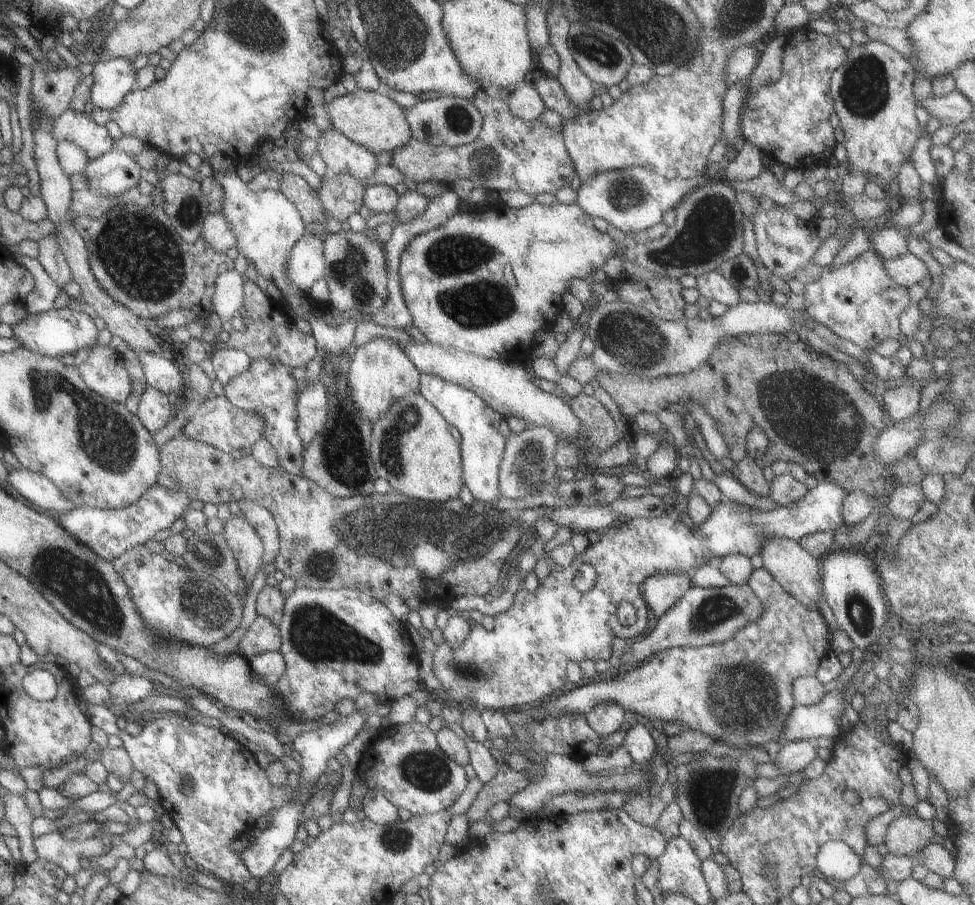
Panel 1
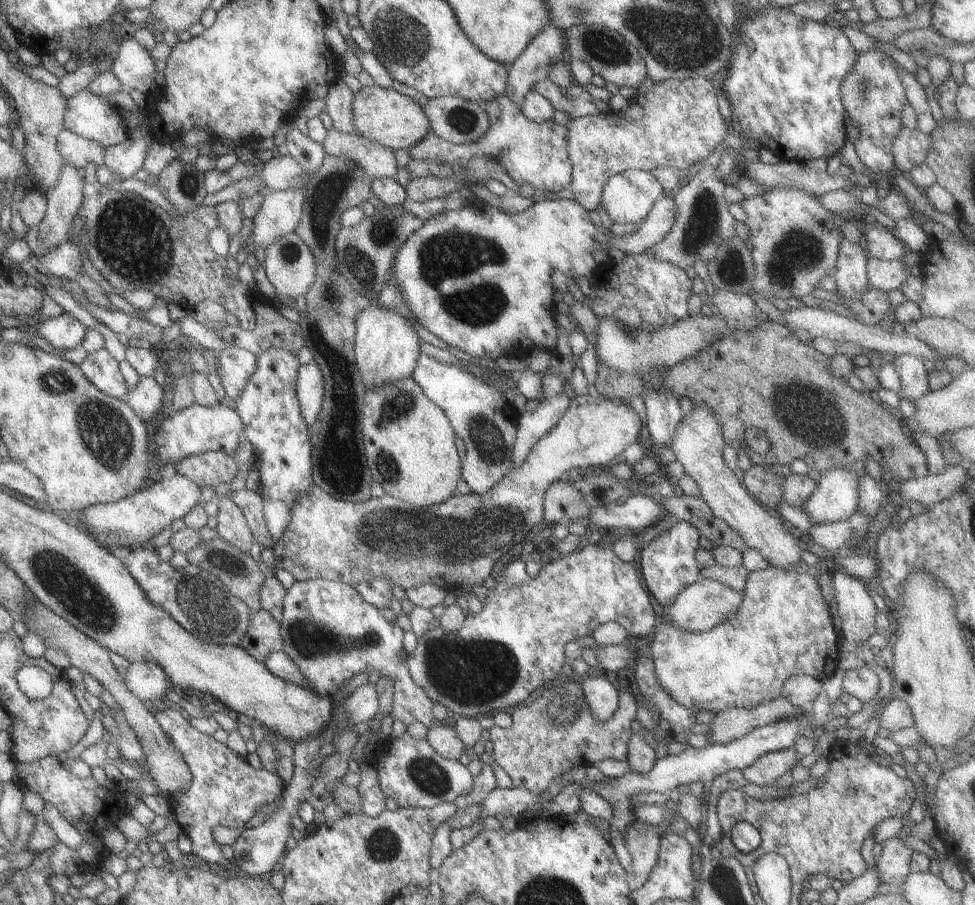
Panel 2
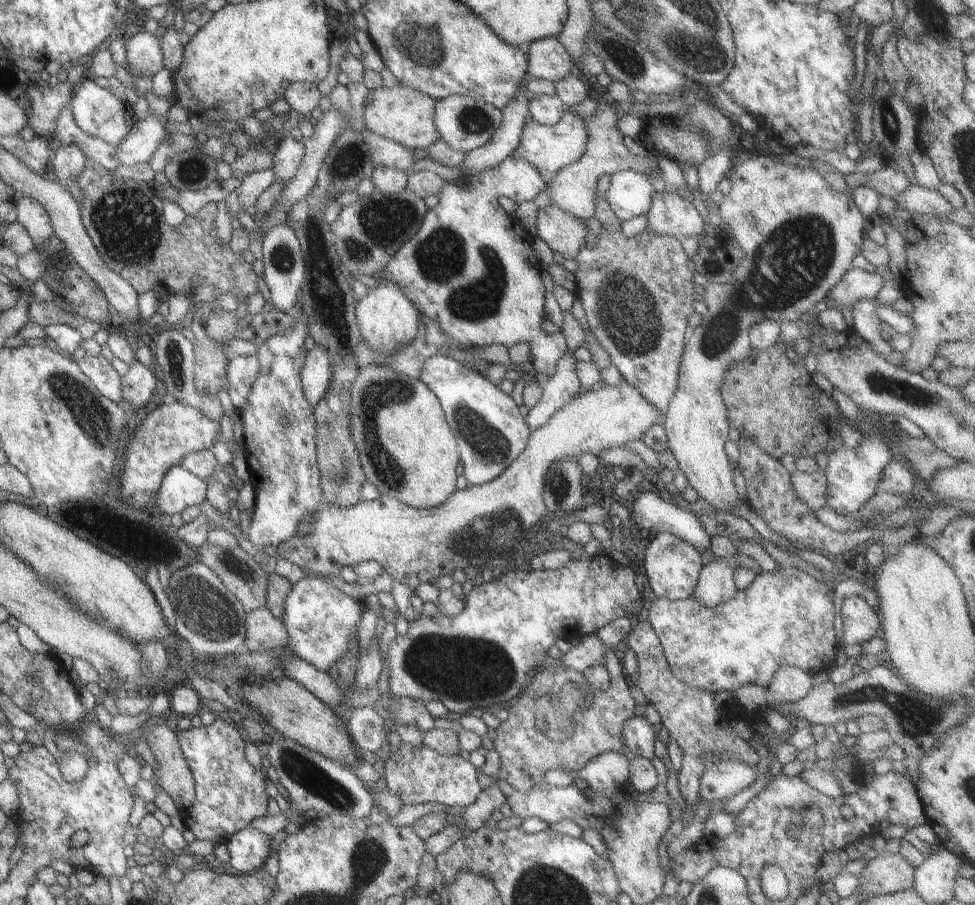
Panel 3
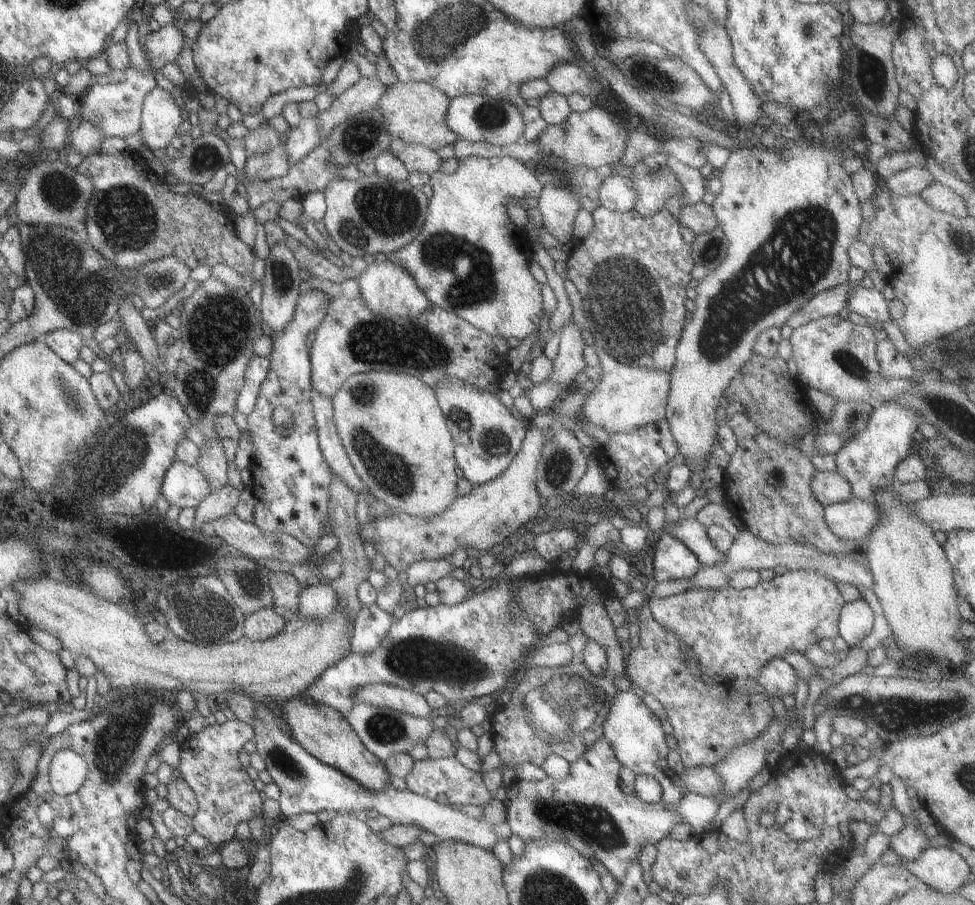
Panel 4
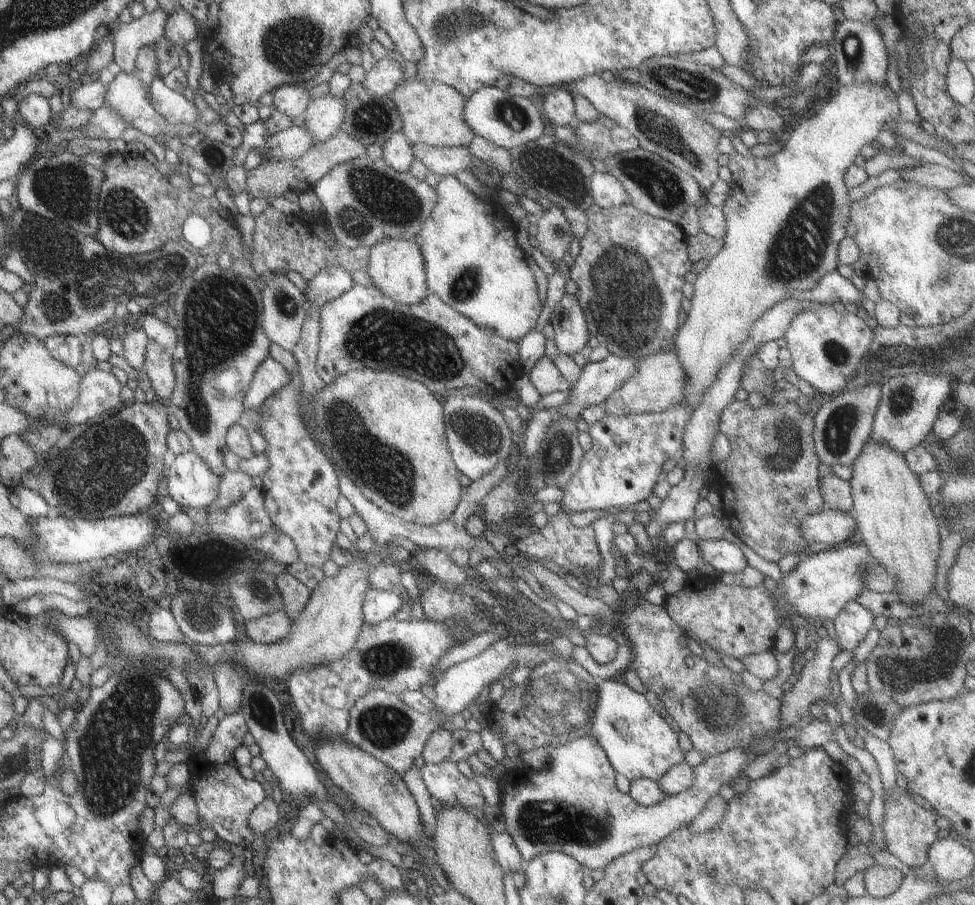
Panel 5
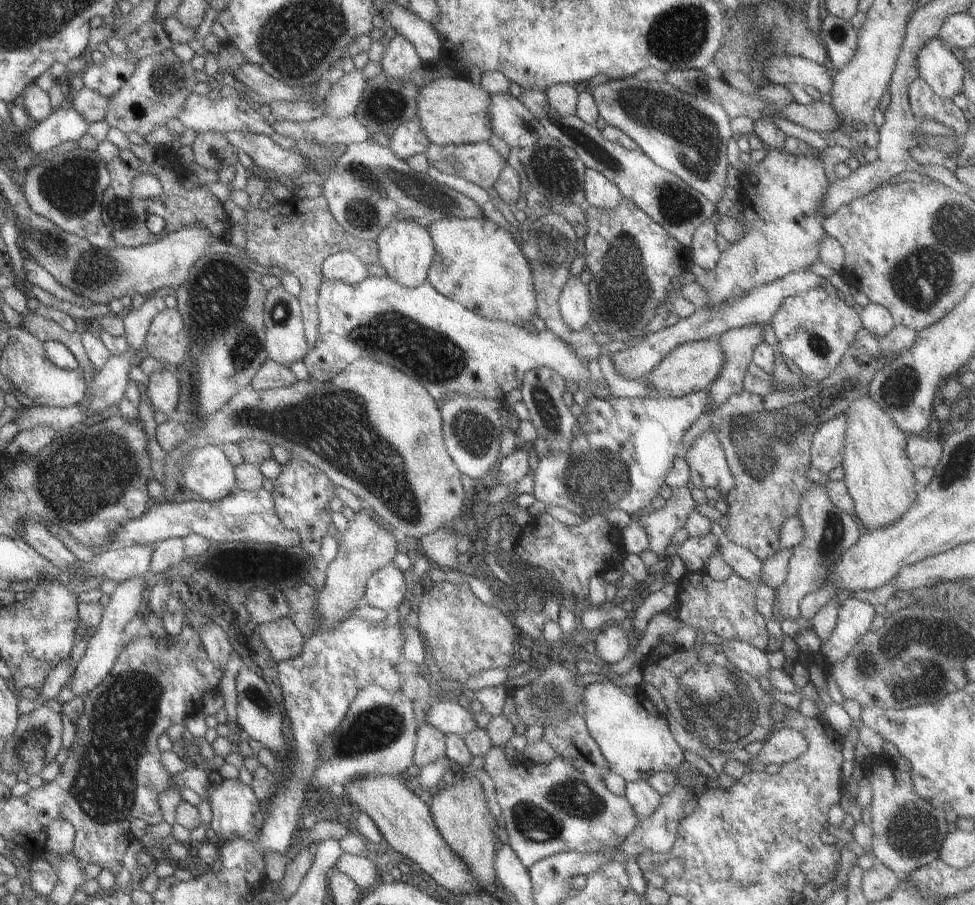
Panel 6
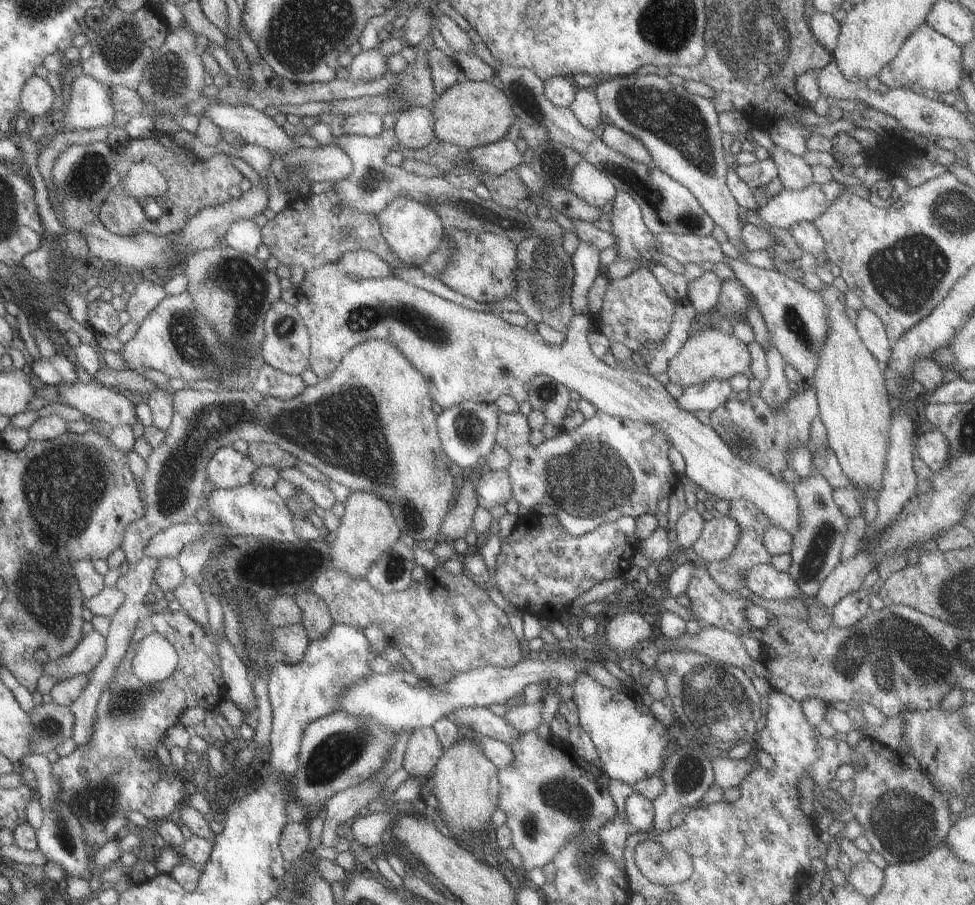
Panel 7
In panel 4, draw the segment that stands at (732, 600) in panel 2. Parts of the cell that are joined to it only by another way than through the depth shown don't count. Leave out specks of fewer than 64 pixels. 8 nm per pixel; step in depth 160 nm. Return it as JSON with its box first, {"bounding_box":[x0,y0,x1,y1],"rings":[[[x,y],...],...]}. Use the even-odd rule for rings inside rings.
{"bounding_box":[681,530,872,589],"rings":[[[743,530],[724,552],[724,559],[716,565],[706,567],[700,566],[689,582],[681,580],[681,584],[693,584],[698,589],[720,589],[728,586],[728,576],[738,570],[759,571],[761,568],[774,568],[776,565],[783,566],[787,570],[811,569],[829,577],[832,581],[849,583],[850,585],[865,586],[872,585],[871,573],[865,568],[858,555],[834,555],[818,551],[815,547],[799,543],[785,543],[772,545],[753,536],[749,531]]]}

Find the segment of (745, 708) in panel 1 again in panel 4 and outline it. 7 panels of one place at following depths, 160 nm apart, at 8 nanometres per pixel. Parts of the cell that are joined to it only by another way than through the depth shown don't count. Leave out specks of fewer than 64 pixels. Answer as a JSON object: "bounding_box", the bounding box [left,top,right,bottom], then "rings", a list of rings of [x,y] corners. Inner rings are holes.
{"bounding_box":[645,569,843,683],"rings":[[[793,569],[775,575],[769,580],[760,579],[755,586],[744,589],[723,587],[720,589],[685,590],[678,594],[645,600],[653,620],[684,642],[684,648],[704,672],[714,680],[730,683],[734,678],[752,679],[757,671],[772,658],[781,658],[786,651],[802,652],[821,638],[833,640],[838,636],[837,615],[843,600],[836,584],[825,575],[811,569]]]}

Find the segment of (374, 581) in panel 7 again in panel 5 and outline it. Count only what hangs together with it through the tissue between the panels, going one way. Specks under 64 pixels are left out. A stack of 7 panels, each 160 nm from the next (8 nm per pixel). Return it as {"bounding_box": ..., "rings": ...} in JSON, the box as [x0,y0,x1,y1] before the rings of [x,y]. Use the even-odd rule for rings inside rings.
{"bounding_box":[362,588,403,625],"rings":[[[368,588],[362,598],[362,620],[372,625],[386,621],[403,603],[398,593]]]}

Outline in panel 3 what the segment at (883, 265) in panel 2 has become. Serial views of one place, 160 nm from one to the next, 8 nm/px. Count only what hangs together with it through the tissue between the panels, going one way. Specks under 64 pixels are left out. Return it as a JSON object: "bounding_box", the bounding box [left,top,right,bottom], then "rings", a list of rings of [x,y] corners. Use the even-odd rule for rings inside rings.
{"bounding_box":[829,269,883,310],"rings":[[[847,269],[839,282],[830,288],[829,296],[833,302],[832,308],[837,310],[840,310],[841,307],[850,308],[851,304],[857,300],[875,299],[883,282],[883,278],[875,271]]]}

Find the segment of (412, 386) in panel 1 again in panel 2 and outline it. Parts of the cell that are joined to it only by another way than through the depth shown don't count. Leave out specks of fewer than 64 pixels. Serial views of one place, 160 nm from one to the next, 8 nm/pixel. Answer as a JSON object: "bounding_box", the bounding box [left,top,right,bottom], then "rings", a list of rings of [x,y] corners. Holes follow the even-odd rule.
{"bounding_box":[353,305,420,388],"rings":[[[367,305],[354,318],[353,360],[364,388],[388,385],[411,376],[417,357],[420,355],[419,342],[413,327],[391,309]]]}

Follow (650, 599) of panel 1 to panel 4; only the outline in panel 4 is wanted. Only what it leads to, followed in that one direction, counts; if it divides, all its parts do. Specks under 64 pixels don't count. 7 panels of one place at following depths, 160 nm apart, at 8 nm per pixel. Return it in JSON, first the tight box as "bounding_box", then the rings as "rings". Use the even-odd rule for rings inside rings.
{"bounding_box":[652,532,700,582],"rings":[[[664,532],[655,542],[652,568],[656,582],[691,578],[700,566],[697,557],[674,536]]]}

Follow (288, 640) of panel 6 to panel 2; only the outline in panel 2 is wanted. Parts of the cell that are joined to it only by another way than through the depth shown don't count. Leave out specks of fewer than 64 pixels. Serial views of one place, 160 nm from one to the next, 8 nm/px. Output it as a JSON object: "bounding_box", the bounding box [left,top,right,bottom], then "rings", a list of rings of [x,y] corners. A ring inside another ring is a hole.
{"bounding_box":[237,608,282,662],"rings":[[[261,608],[251,612],[246,631],[237,645],[256,661],[262,662],[271,652],[282,650],[278,622]]]}

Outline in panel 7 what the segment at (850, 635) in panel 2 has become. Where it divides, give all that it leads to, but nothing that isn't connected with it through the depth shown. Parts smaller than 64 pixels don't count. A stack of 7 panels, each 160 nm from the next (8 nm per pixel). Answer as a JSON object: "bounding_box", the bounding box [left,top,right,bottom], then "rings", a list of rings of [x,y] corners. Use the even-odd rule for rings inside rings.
{"bounding_box":[830,588,870,628],"rings":[[[863,588],[849,592],[835,602],[831,608],[830,624],[836,628],[853,626],[859,618],[863,618],[870,610],[868,604],[868,592]]]}

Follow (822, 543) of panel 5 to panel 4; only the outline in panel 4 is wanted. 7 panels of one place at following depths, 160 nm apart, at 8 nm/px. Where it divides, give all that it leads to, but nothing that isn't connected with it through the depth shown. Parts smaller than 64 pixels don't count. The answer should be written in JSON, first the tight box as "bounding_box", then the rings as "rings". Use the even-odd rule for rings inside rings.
{"bounding_box":[822,498,880,540],"rings":[[[849,498],[822,508],[824,523],[841,540],[863,539],[880,521],[876,500]]]}

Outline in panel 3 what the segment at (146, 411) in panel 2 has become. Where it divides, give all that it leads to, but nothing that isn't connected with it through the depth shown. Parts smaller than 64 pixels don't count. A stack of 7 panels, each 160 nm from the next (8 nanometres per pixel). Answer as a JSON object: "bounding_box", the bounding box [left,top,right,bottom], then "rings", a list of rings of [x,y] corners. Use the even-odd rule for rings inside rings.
{"bounding_box":[121,361,155,408],"rings":[[[138,361],[128,365],[128,370],[121,377],[121,398],[133,406],[141,408],[149,402],[155,393],[155,377],[151,368]]]}

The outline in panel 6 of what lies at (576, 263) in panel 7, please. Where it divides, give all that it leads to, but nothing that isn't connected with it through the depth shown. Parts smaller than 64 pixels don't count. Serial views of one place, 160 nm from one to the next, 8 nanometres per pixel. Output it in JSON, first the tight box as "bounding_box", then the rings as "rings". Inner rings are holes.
{"bounding_box":[556,276,591,332],"rings":[[[569,276],[561,287],[556,302],[563,324],[575,332],[583,330],[591,316],[588,290],[579,282],[578,277]]]}

